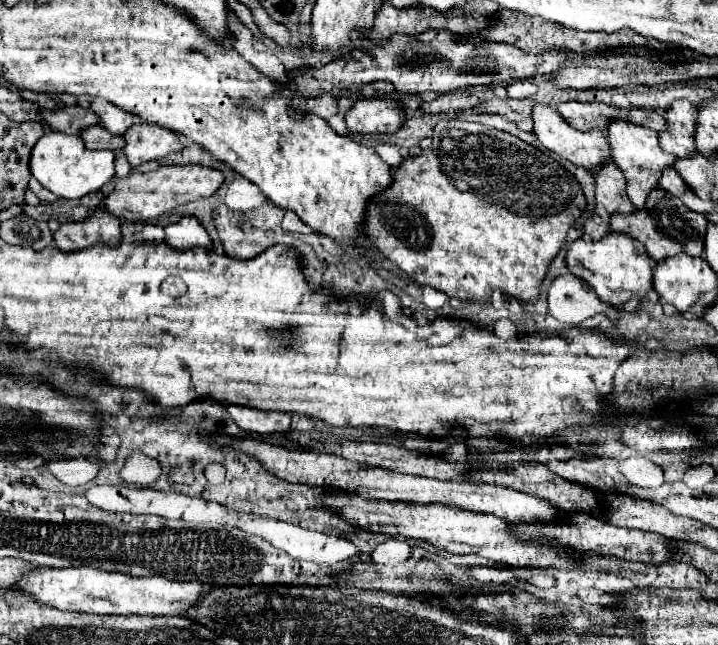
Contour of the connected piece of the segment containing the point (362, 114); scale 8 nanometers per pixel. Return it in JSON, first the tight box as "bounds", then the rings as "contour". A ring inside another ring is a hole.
{"bounds":[345,99,403,133],"contour":[[[359,99],[345,113],[347,133],[395,133],[403,123],[403,111],[391,99]]]}

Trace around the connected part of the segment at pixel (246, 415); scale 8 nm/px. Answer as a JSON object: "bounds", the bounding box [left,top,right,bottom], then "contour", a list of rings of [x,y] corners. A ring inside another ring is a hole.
{"bounds":[227,405,291,433],"contour":[[[229,405],[227,411],[243,431],[251,433],[283,433],[291,425],[291,417],[287,413],[257,411],[241,405]]]}

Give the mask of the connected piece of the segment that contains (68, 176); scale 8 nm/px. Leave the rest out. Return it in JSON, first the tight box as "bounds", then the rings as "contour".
{"bounds":[31,133,115,199],"contour":[[[45,133],[31,153],[33,177],[51,193],[61,199],[81,199],[87,193],[99,191],[107,181],[115,177],[115,153],[113,151],[89,151],[79,135]]]}

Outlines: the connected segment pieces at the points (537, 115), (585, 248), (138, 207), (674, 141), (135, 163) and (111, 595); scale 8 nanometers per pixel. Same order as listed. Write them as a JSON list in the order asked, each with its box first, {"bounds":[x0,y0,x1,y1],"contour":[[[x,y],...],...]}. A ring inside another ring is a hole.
[{"bounds":[533,105,609,171],"contour":[[[537,105],[533,109],[533,133],[539,137],[539,141],[543,143],[543,147],[547,147],[549,151],[561,155],[563,159],[585,167],[587,171],[595,171],[601,165],[609,163],[609,141],[605,137],[605,133],[599,131],[591,131],[591,133],[579,133],[577,129],[573,129],[555,109],[545,107],[545,105]]]},{"bounds":[567,233,653,307],"contour":[[[609,233],[601,241],[585,241],[585,239],[575,241],[567,251],[567,267],[575,277],[579,277],[583,283],[587,283],[597,293],[597,297],[601,301],[609,303],[611,307],[623,307],[631,297],[641,299],[653,287],[653,261],[651,261],[651,257],[645,253],[645,247],[639,241],[633,241],[625,233]]]},{"bounds":[105,165,225,223],"contour":[[[161,165],[155,171],[143,173],[133,169],[133,173],[125,179],[113,179],[115,189],[105,197],[105,209],[111,215],[123,217],[131,223],[145,223],[149,219],[157,219],[165,213],[171,213],[173,209],[187,205],[191,201],[211,197],[219,191],[225,177],[219,169],[203,167],[203,165]]]},{"bounds":[659,99,697,159],"contour":[[[685,99],[673,101],[671,109],[667,111],[667,129],[659,133],[661,149],[679,159],[693,157],[697,153],[693,141],[695,127],[697,127],[697,105]]]},{"bounds":[121,123,183,167],"contour":[[[151,123],[133,125],[125,131],[123,137],[125,147],[121,149],[121,153],[125,153],[131,167],[139,167],[147,161],[165,159],[167,155],[173,155],[183,149],[173,131]]]},{"bounds":[9,567,215,615],"contour":[[[65,567],[65,569],[31,569],[29,575],[21,575],[9,589],[17,593],[25,593],[41,605],[49,605],[61,611],[79,611],[79,613],[95,613],[95,615],[183,615],[189,605],[201,599],[203,593],[211,591],[215,585],[211,583],[183,583],[171,581],[161,575],[155,577],[129,577],[123,573],[109,573],[95,567]]]}]

